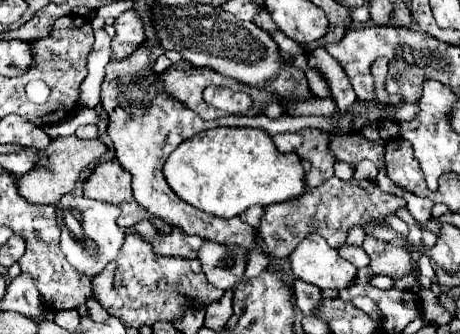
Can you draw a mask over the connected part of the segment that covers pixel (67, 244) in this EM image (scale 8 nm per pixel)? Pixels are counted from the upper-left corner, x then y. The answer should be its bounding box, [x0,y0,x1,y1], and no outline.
[56,195,126,277]

